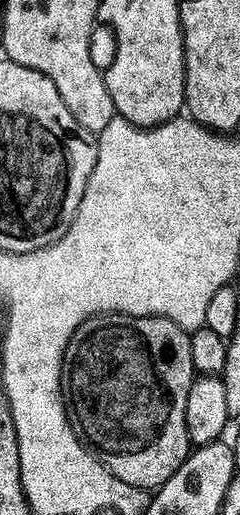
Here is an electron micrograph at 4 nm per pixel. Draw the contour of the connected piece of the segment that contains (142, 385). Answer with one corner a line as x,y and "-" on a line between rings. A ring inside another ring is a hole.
89,316
74,330
64,351
60,389
70,426
90,451
122,482
155,490
190,455
186,434
186,394
194,379
190,335
161,316

